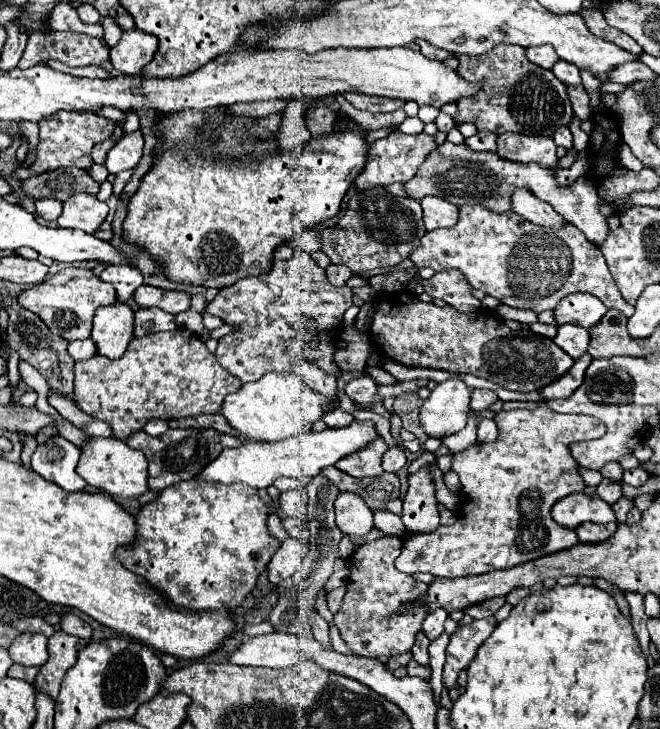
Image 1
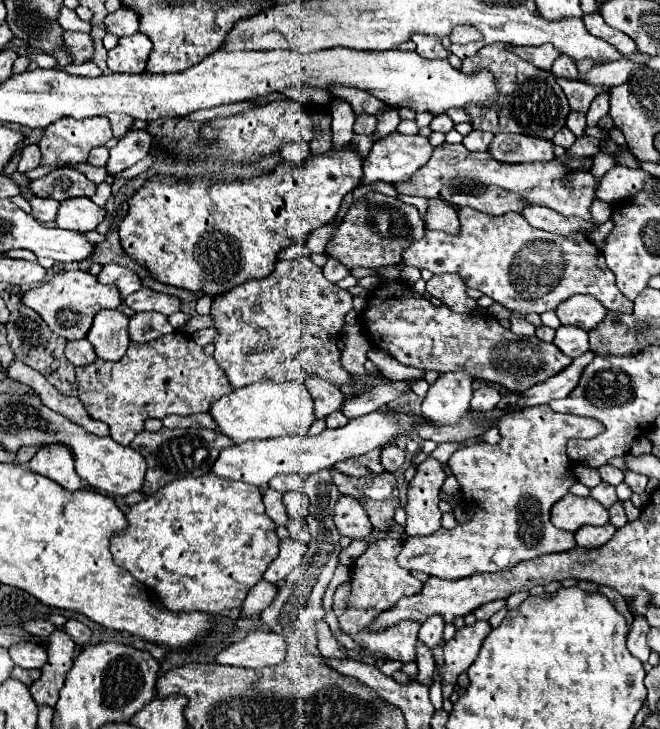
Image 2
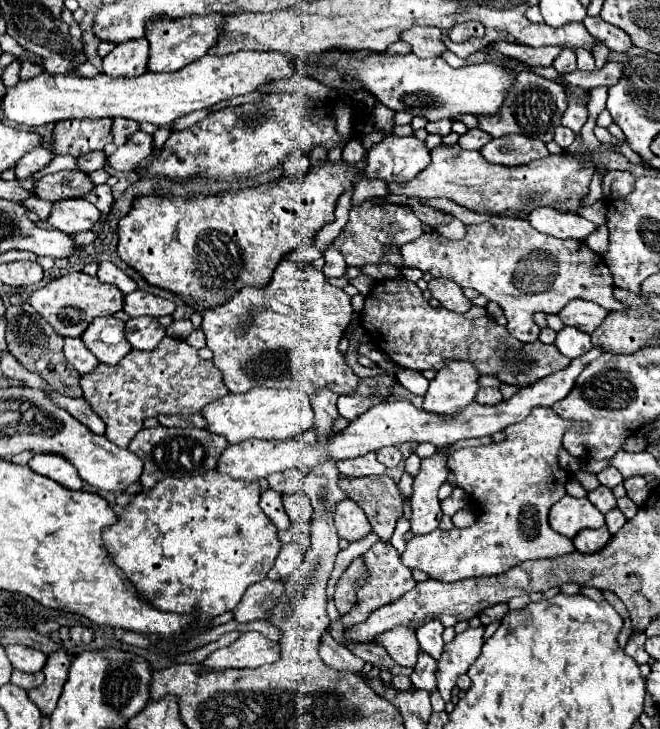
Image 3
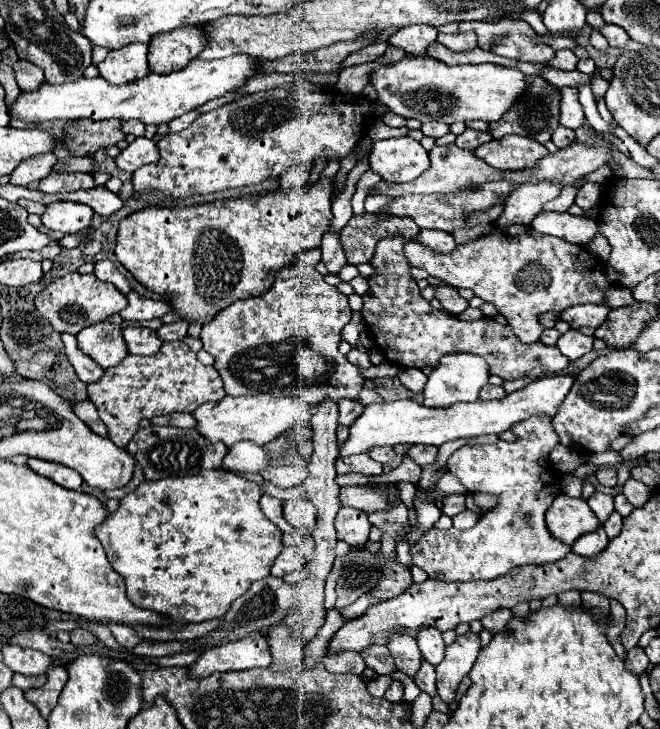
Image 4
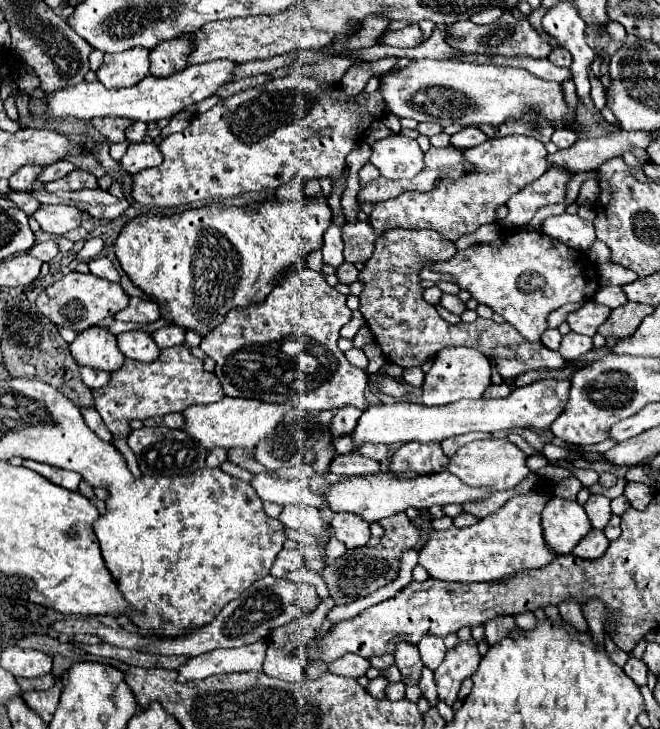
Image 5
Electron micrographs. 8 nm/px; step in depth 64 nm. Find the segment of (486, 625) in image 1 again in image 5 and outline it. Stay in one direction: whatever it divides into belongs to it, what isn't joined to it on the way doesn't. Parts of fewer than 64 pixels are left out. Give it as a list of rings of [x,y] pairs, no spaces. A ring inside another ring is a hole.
[[[470,638],[468,642],[458,642],[452,650],[448,650],[444,662],[434,670],[438,698],[448,706],[452,706],[458,696],[460,684],[476,672],[478,662],[480,652],[478,642],[474,638]]]

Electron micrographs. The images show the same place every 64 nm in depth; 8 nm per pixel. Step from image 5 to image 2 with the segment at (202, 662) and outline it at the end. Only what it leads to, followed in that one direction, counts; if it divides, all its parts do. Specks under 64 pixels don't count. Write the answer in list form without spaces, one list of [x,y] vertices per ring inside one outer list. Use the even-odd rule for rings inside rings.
[[[250,632],[244,640],[230,644],[224,652],[216,656],[218,664],[228,666],[246,666],[246,668],[262,668],[276,666],[284,662],[288,654],[288,640],[276,632]]]

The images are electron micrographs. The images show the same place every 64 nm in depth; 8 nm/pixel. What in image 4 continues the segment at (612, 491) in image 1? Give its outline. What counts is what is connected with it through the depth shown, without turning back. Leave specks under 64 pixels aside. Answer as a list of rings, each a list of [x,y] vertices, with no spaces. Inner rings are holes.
[[[596,490],[588,498],[588,506],[594,510],[594,514],[600,518],[600,522],[604,522],[614,512],[614,498],[610,494],[604,494],[604,492]]]

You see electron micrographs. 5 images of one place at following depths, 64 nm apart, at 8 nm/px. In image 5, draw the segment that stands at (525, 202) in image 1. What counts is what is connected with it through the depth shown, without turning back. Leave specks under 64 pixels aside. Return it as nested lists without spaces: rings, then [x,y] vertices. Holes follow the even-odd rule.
[[[568,212],[546,218],[540,230],[556,240],[562,240],[566,246],[576,248],[576,250],[588,250],[596,240],[592,222],[580,216],[572,216]]]

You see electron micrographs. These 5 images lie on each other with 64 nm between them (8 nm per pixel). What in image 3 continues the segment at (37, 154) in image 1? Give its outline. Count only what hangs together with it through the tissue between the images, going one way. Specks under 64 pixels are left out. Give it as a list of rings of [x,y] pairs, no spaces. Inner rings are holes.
[[[62,120],[52,130],[48,150],[52,156],[80,158],[92,150],[102,150],[112,142],[112,120]]]

